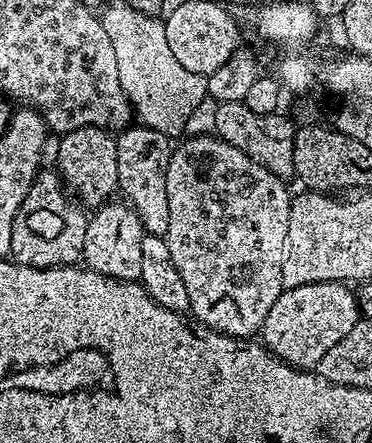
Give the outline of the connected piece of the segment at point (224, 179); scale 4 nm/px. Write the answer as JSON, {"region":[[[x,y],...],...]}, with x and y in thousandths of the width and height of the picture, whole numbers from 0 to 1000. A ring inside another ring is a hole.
{"region":[[[559,302],[543,307],[505,307],[492,316],[495,325],[457,336],[452,375],[444,379],[444,427],[454,456],[454,510],[444,530],[454,573],[465,580],[465,600],[487,616],[487,630],[497,637],[497,655],[508,664],[508,704],[524,711],[556,740],[591,749],[599,758],[632,758],[629,763],[675,763],[704,743],[712,716],[723,711],[723,698],[734,682],[761,661],[755,637],[755,582],[766,555],[766,528],[777,528],[777,474],[788,449],[788,433],[769,424],[763,400],[712,384],[669,348],[637,339],[637,330],[616,330],[616,321],[591,316],[586,305]]]}

